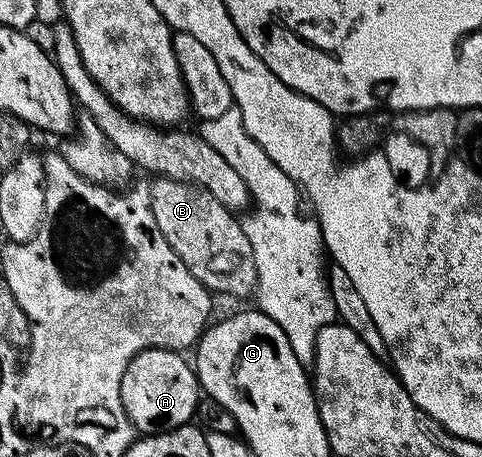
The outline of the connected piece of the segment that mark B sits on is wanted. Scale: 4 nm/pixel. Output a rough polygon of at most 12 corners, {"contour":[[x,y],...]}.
{"contour":[[151,179],[158,232],[208,291],[256,288],[241,219],[208,190]]}

